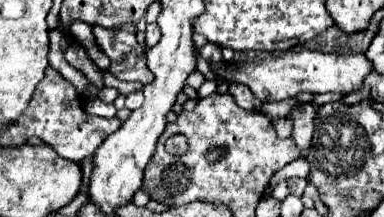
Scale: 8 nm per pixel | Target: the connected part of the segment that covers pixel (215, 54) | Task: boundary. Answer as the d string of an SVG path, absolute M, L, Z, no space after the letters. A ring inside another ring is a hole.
M205 44L199 52L205 60L209 60L209 64L219 64L223 60L221 58L221 48L217 44Z

